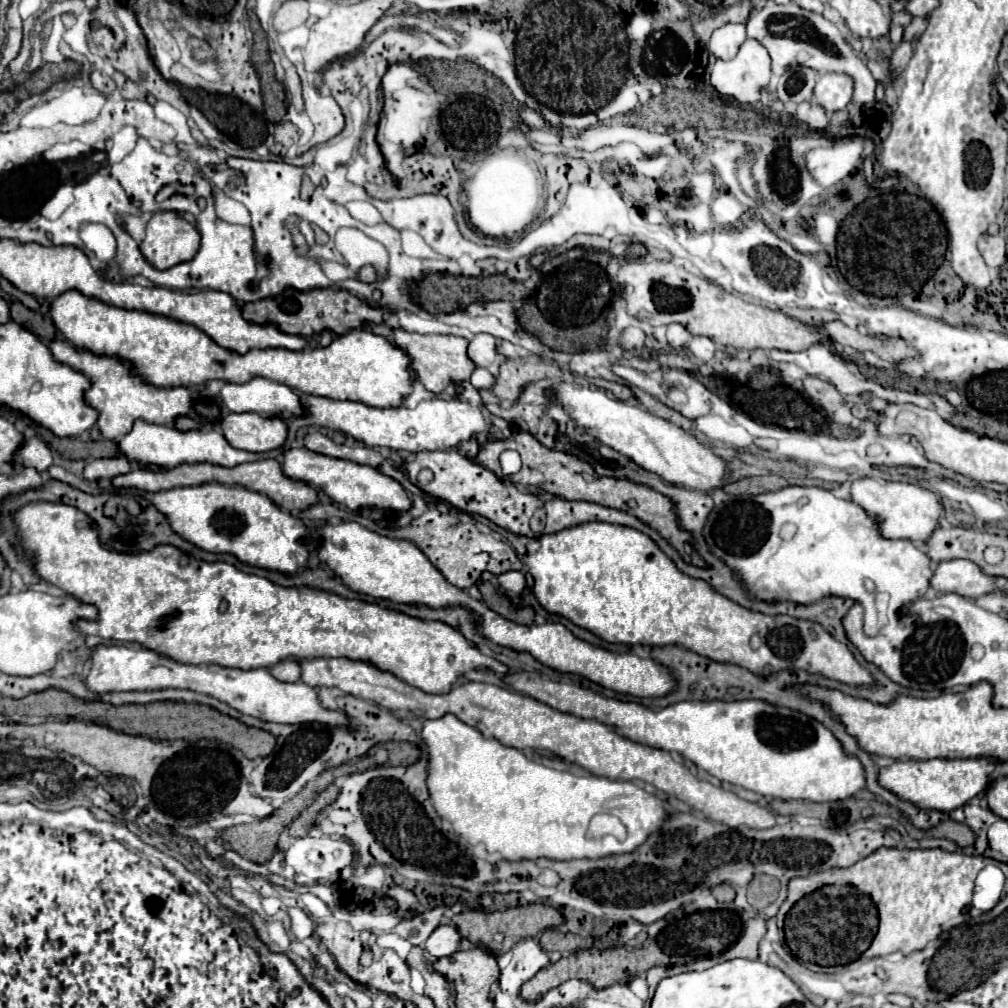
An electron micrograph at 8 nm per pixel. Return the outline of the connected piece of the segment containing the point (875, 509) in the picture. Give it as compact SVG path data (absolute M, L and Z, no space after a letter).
M874 478L852 482L852 502L860 504L868 514L878 516L882 520L880 530L884 538L892 538L892 540L902 538L916 544L924 544L934 534L944 514L944 506L934 492L916 484L884 482L884 480L874 480Z

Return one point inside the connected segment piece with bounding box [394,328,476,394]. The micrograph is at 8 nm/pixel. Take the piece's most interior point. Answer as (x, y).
(439, 361)

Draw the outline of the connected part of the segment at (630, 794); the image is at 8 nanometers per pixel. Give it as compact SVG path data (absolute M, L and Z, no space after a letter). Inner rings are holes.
M446 714L438 720L426 720L422 732L422 740L426 742L426 750L430 754L428 768L428 790L432 804L440 818L452 824L452 830L460 834L468 844L484 844L486 852L508 860L536 860L536 858L552 858L552 860L572 860L572 858L604 858L610 854L632 854L648 834L656 834L664 828L668 820L666 800L646 792L634 782L626 780L610 780L602 776L576 776L568 770L548 768L524 756L516 748L508 748L500 744L496 738L486 738L476 728L460 722L456 716ZM596 814L612 814L618 816L626 828L626 838L620 844L604 846L586 836L588 824Z

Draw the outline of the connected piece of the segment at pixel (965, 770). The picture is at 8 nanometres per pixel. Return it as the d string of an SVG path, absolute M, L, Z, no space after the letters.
M964 758L964 760L926 760L926 762L896 762L880 770L878 780L884 788L894 792L896 796L916 804L918 808L930 808L938 812L952 812L978 794L982 794L988 786L988 778L996 770L998 760L994 758Z

